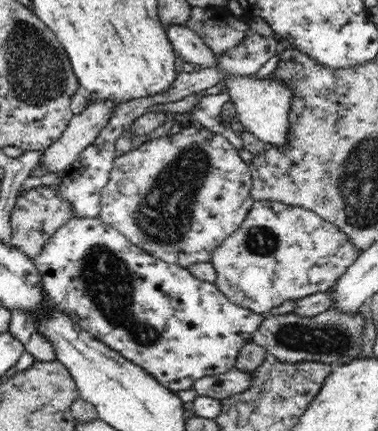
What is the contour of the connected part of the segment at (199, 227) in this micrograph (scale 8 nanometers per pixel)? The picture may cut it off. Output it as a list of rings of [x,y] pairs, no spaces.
[[[195,124],[182,128],[179,133],[166,135],[165,137],[157,137],[143,143],[137,149],[129,151],[129,153],[117,155],[114,161],[113,170],[110,173],[110,179],[101,195],[101,205],[98,218],[119,230],[125,238],[129,239],[136,247],[143,249],[146,253],[153,257],[161,258],[171,264],[188,267],[194,263],[207,263],[211,261],[213,249],[216,249],[230,234],[232,234],[246,218],[246,213],[254,204],[251,193],[252,173],[249,170],[248,163],[243,161],[239,156],[236,148],[221,133],[214,134],[213,131],[201,128]]]

